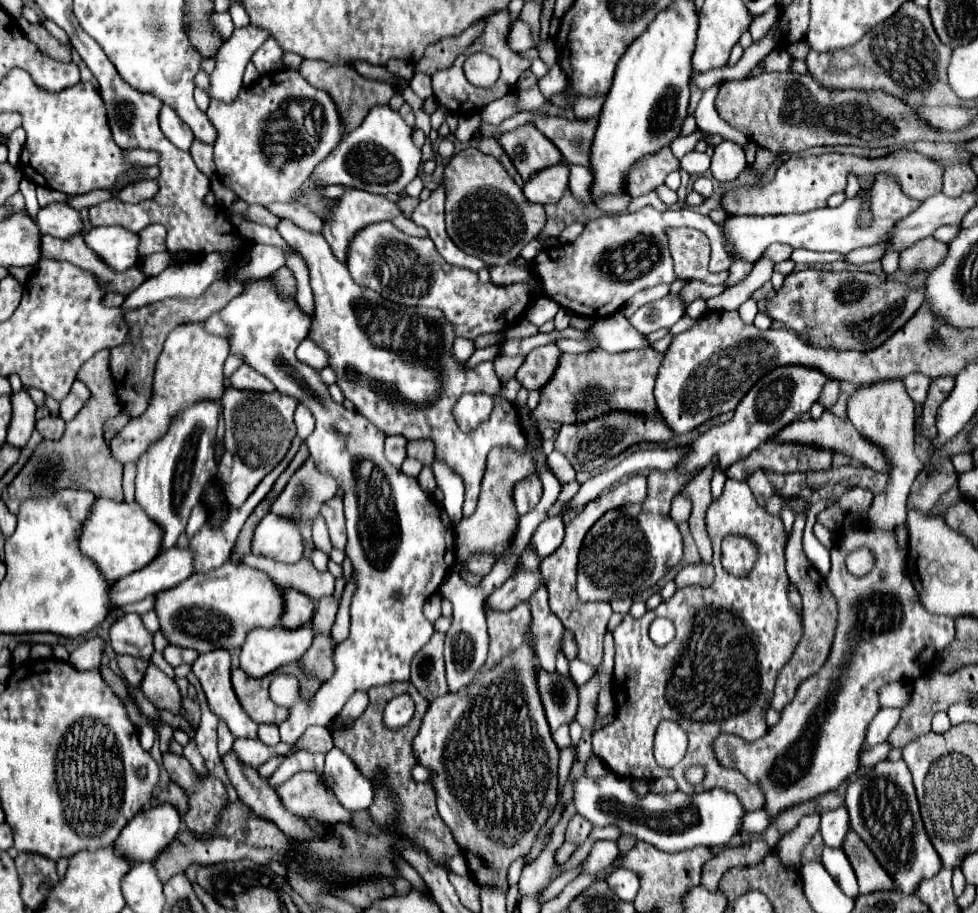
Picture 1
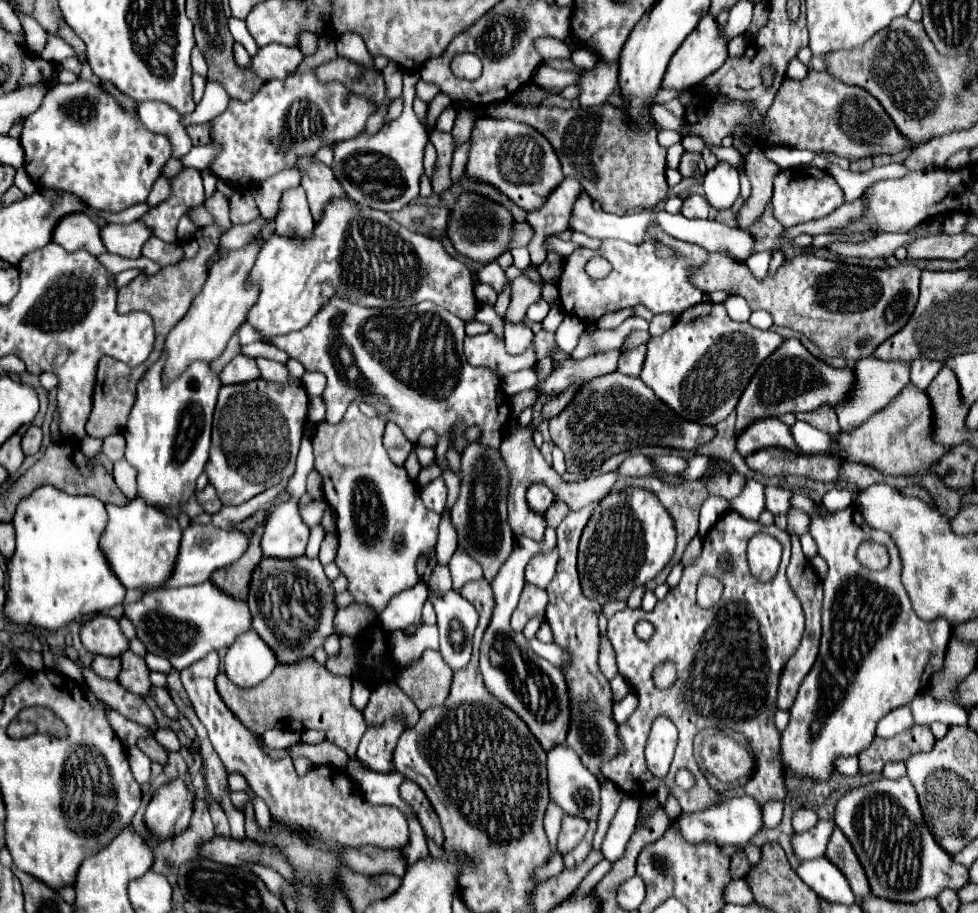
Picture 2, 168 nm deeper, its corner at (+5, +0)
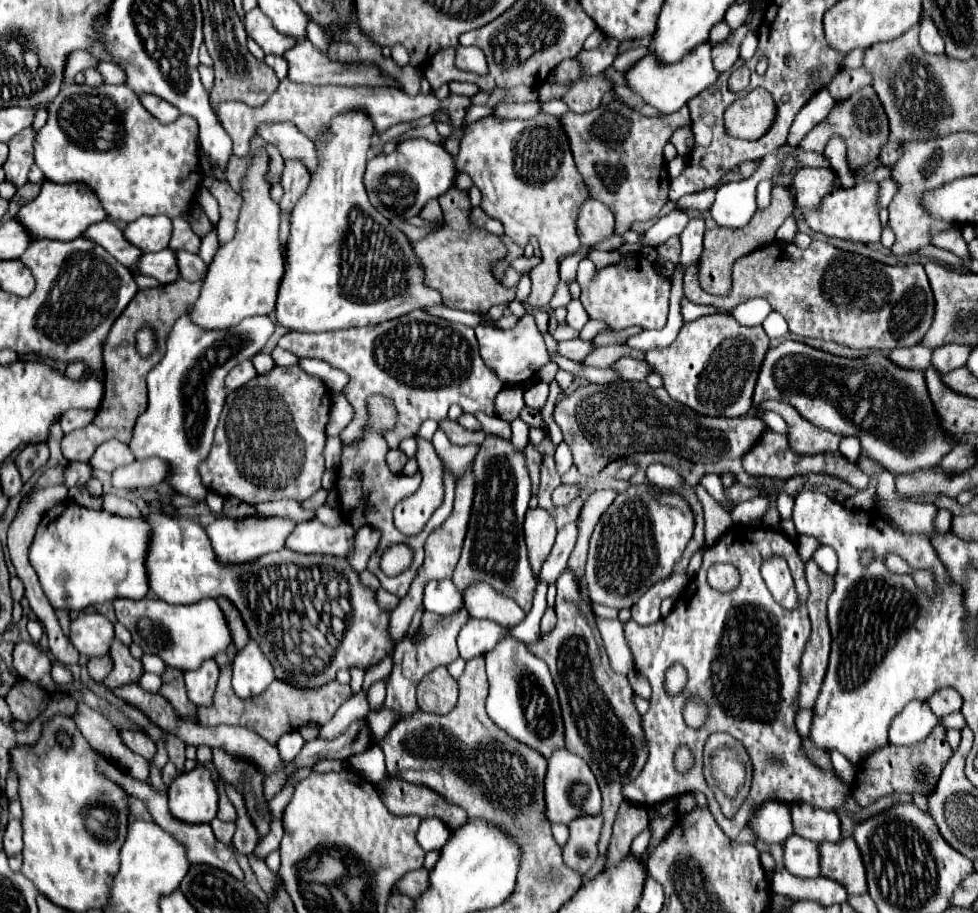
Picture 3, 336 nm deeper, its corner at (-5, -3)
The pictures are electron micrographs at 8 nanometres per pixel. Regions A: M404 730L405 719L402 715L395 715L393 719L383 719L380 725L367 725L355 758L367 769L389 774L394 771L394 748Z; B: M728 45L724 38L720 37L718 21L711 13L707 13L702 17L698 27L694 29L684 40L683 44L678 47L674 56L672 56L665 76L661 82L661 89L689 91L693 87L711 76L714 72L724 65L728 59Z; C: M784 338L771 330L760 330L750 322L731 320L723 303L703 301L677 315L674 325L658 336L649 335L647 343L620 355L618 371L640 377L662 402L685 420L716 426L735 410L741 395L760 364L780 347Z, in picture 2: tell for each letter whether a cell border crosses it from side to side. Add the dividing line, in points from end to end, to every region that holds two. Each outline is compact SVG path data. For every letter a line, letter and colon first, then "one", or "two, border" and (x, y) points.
A: one
B: one
C: two, border (646, 343), (643, 360), (639, 376)

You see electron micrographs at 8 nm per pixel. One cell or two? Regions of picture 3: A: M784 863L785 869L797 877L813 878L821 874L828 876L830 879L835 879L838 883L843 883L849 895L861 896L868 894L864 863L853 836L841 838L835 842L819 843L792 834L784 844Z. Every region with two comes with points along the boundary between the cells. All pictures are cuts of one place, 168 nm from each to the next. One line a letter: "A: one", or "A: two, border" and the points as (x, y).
A: two, border (821, 843), (819, 845), (819, 869), (821, 873)

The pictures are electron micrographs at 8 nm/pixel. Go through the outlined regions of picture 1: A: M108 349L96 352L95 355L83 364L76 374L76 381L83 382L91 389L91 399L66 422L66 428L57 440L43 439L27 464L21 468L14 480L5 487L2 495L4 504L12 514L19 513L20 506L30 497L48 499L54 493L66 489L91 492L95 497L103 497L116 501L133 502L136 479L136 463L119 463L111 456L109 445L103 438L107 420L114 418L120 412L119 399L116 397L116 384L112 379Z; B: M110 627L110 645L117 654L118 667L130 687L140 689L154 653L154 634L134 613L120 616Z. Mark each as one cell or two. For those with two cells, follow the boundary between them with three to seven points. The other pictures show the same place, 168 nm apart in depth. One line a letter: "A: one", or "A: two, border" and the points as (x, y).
A: two, border (123, 464), (121, 489), (124, 500)
B: two, border (117, 655), (127, 654), (149, 660)

